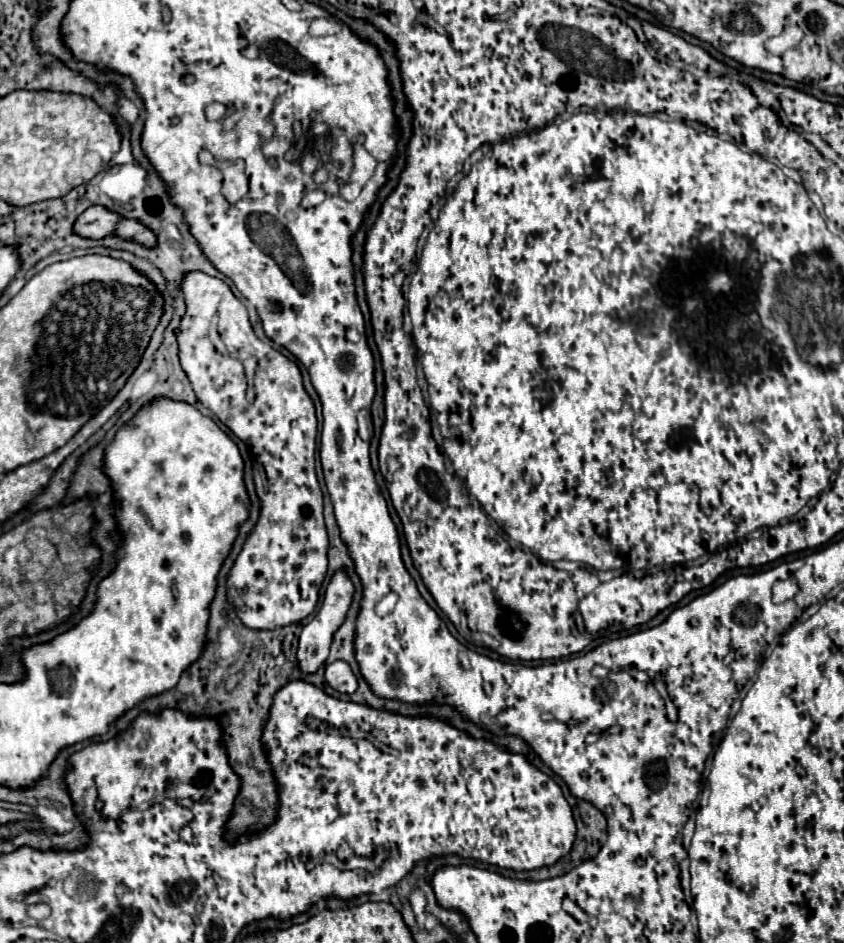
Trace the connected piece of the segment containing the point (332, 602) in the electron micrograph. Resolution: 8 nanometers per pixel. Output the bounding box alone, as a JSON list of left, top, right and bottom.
[297,568,355,670]

